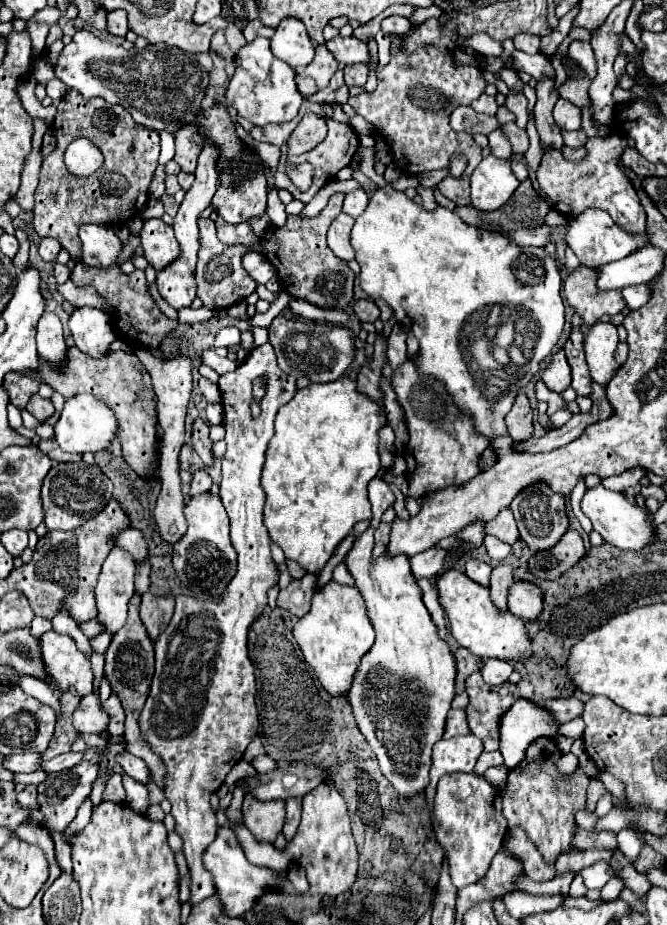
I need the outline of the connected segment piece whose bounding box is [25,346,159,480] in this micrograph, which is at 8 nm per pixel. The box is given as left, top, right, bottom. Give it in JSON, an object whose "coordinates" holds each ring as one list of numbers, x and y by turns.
{"coordinates":[[77,346,67,350,67,360,61,368,51,368,49,362,39,358,37,370,25,370,27,376,49,384,55,392,61,392,65,398,71,398,77,394,93,394,97,400,105,402,115,418,117,418,117,440,123,446,123,458,125,462,137,472,139,478,157,478,159,470,159,428,157,428,157,412,155,404,157,398,153,394,151,378,137,362,135,354,125,352,109,352,101,358,93,358,89,354,83,354]]}

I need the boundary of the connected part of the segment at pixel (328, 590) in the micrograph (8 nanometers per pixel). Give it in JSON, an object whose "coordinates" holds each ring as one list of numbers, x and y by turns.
{"coordinates":[[333,580,327,582,319,592,315,592,311,610,293,626,293,636,299,642,315,678,319,678,321,686,331,696,339,696,349,690,357,662,375,642,375,630,357,586,343,586]]}

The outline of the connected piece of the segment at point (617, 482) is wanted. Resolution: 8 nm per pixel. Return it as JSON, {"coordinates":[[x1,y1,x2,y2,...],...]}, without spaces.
{"coordinates":[[631,468,631,470,625,470,623,474,617,474,617,476,611,476,611,478,605,478,603,480,603,486,611,488,611,490,619,490,619,492,625,492,633,486,639,484,639,480,645,476,645,470,643,468]]}

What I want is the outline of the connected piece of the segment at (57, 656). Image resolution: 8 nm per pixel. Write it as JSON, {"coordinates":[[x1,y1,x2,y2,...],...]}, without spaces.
{"coordinates":[[49,630,41,636,39,646,45,664,45,676,51,688,59,692,75,688,81,698,93,690,91,664,85,654,77,650,75,642,69,636]]}

